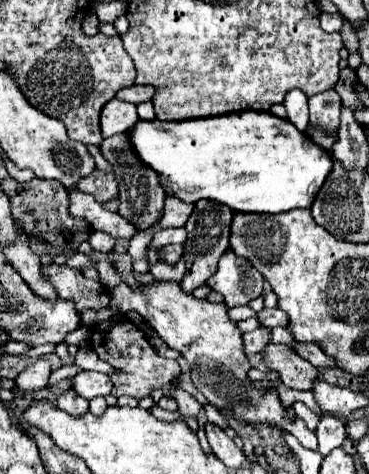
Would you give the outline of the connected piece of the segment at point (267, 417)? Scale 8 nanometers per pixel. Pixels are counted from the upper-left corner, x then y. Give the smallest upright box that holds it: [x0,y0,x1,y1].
[82,281,318,451]

